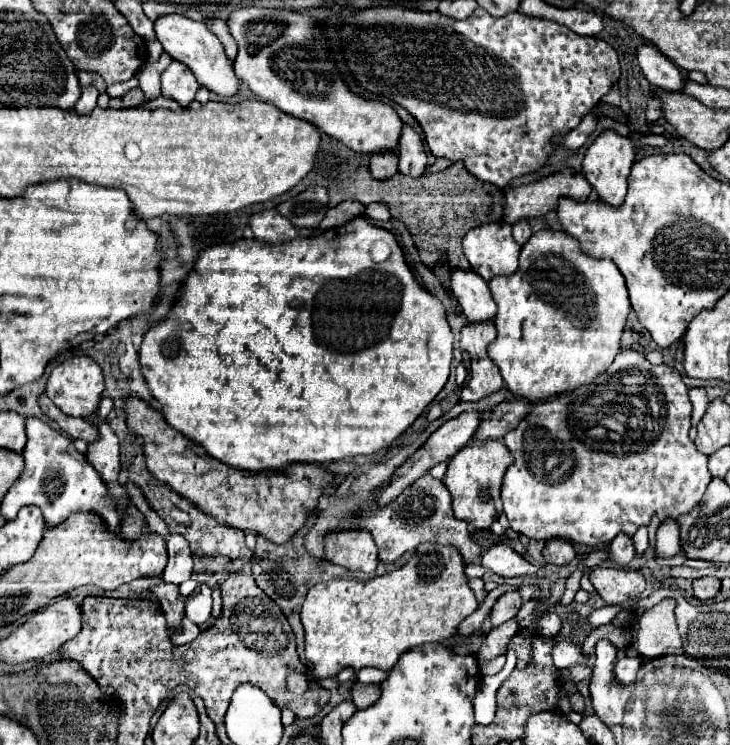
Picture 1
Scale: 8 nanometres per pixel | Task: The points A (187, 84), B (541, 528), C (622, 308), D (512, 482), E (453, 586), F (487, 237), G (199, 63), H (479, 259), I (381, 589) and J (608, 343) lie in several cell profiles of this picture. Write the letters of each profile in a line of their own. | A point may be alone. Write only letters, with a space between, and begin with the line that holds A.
A
B D
C J
E I
F H
G

